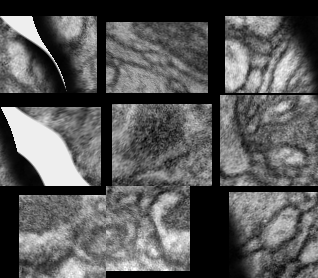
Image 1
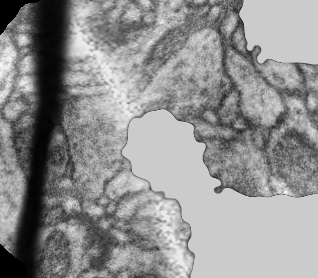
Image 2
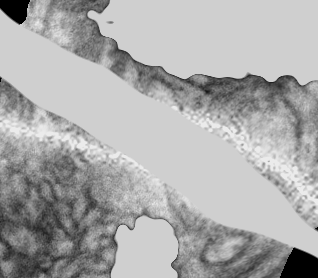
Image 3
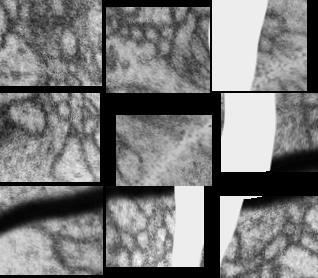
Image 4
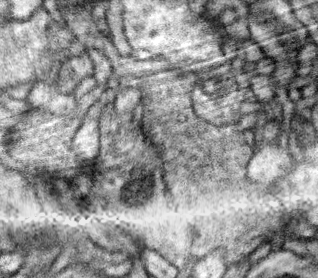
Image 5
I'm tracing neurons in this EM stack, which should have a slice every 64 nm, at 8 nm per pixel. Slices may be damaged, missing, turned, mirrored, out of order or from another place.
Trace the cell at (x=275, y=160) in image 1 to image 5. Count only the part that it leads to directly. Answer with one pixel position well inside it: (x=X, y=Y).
(x=211, y=268)

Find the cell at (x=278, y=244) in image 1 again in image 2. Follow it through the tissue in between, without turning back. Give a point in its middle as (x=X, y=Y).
(x=125, y=182)

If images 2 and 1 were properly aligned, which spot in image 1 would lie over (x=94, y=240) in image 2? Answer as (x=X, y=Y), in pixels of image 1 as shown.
(x=40, y=256)

